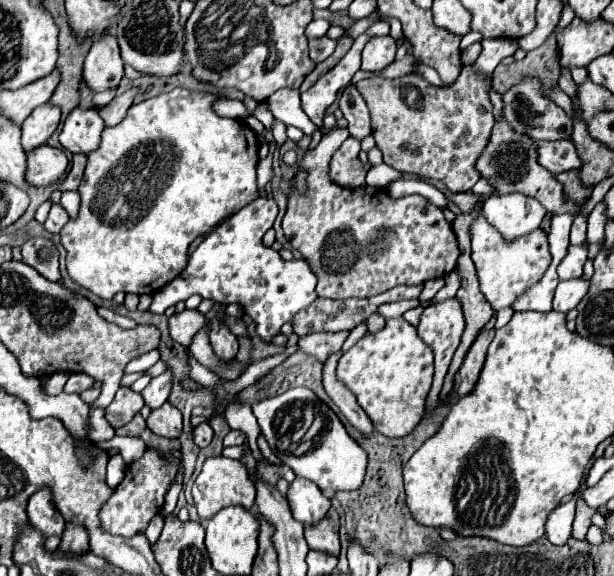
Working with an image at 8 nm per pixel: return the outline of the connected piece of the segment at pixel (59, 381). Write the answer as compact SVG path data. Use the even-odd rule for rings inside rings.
M58 372L51 375L50 380L43 386L43 390L50 395L58 395L63 391L63 387L67 382L70 373Z

